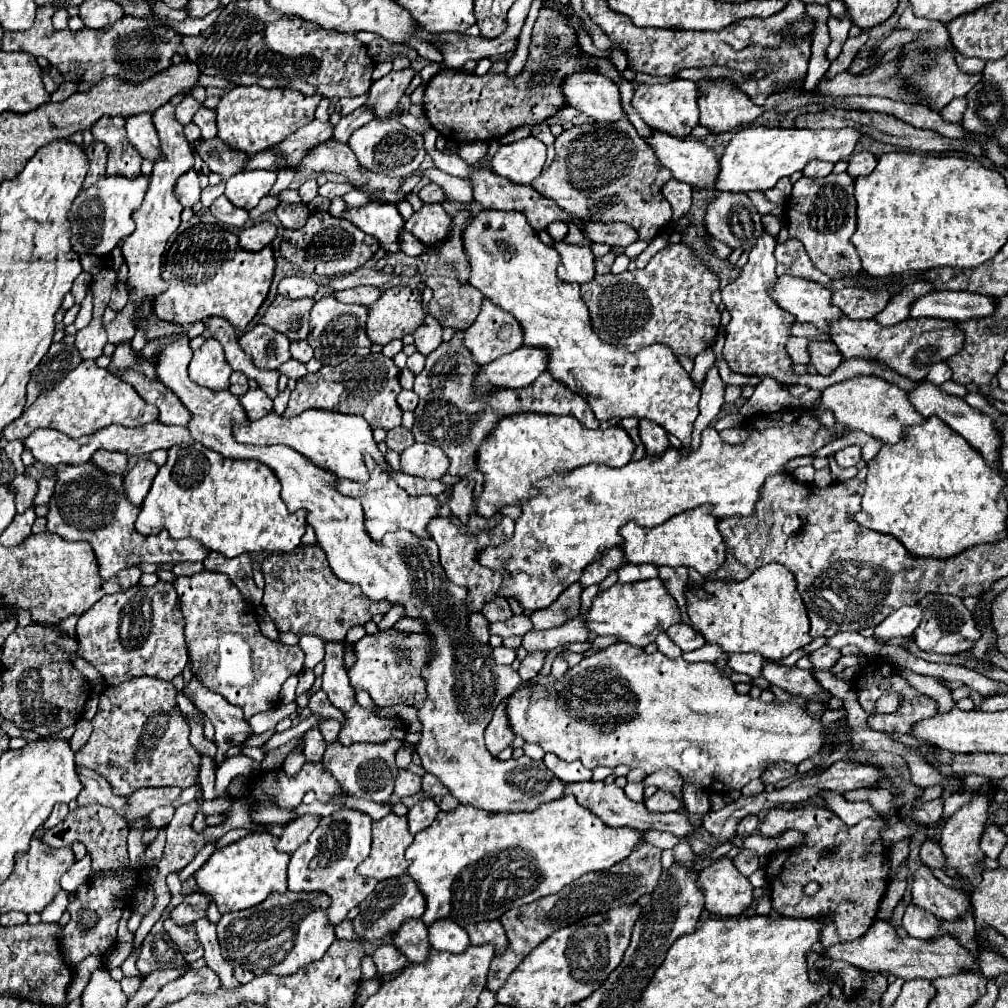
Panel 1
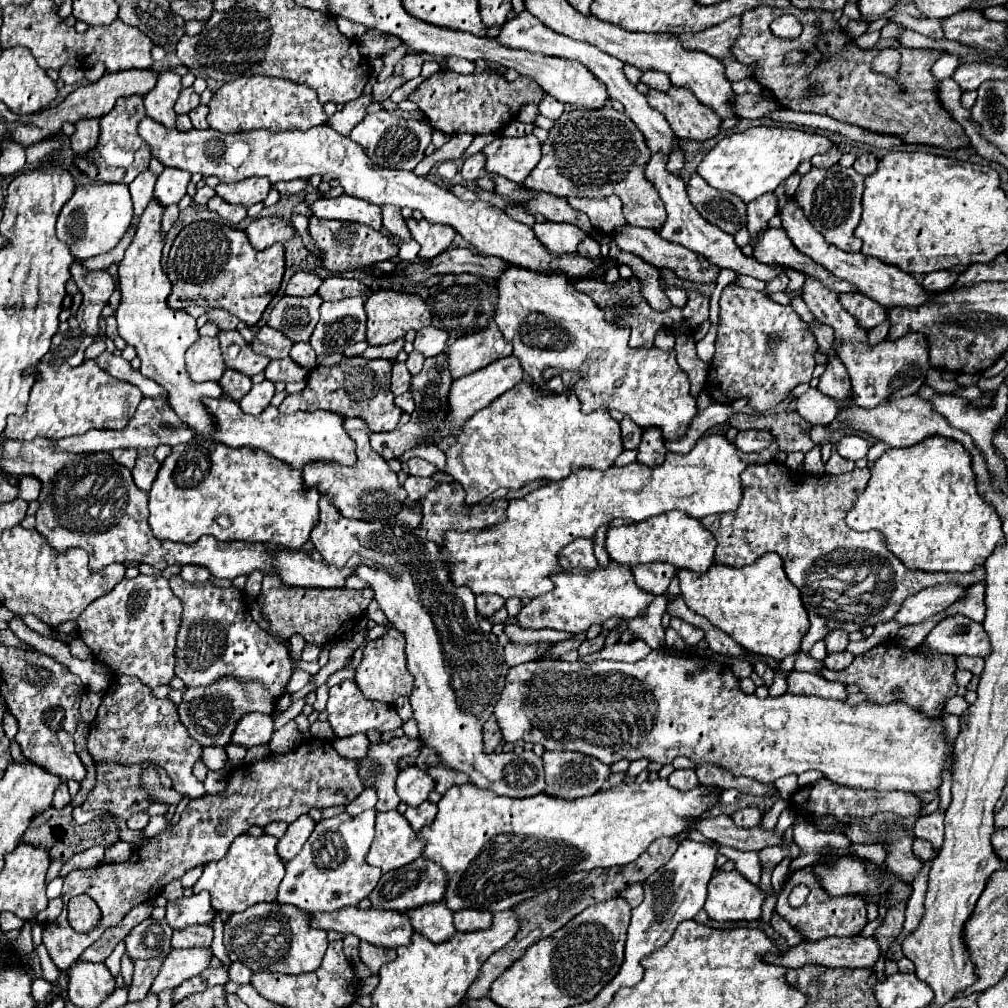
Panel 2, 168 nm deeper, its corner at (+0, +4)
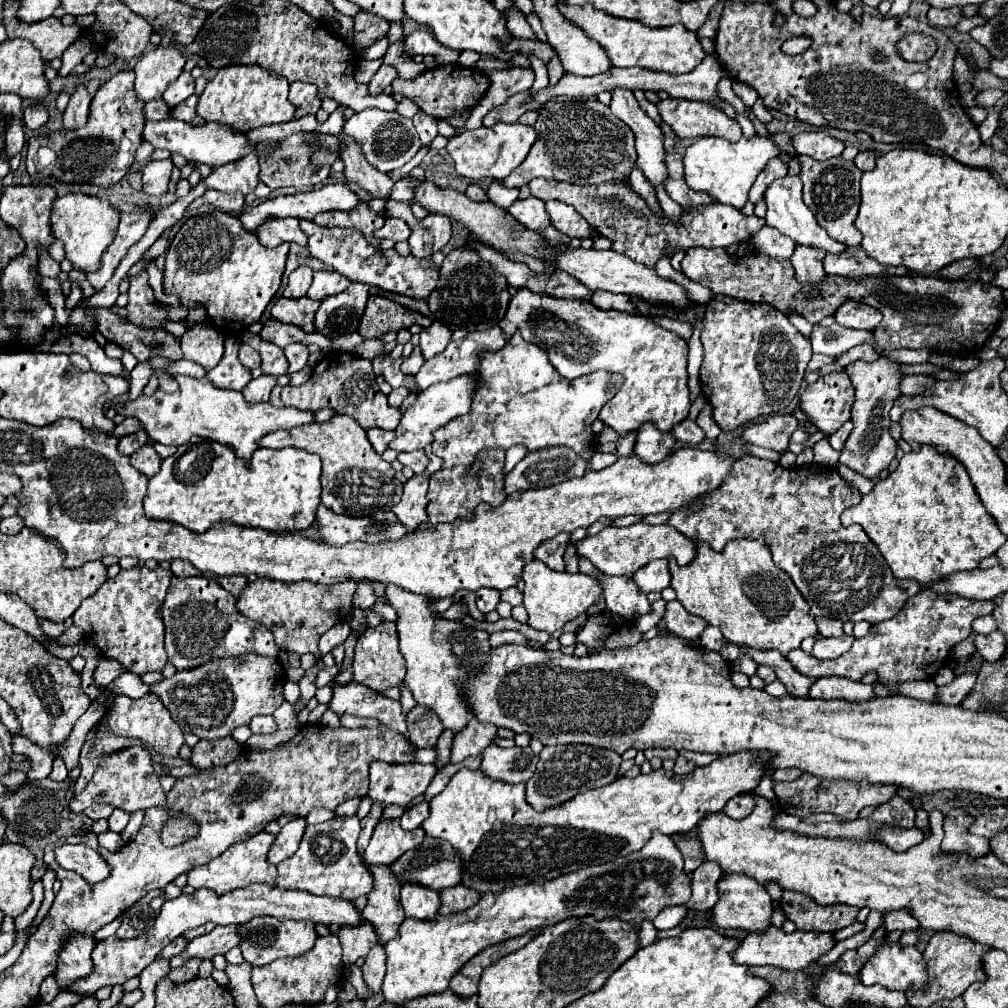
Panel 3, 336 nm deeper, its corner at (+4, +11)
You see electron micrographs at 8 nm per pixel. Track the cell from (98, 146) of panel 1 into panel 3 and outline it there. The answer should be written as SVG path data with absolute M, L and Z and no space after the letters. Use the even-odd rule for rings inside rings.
M79 84L75 88L75 92L71 94L71 100L63 112L63 128L77 128L83 126L89 118L89 104L91 104L91 96L87 92L87 88L83 84Z

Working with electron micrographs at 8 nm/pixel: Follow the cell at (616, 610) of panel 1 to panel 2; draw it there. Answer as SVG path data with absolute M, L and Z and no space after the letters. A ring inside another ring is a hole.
M609 563L607 569L597 567L589 573L573 573L563 569L561 573L553 573L553 583L555 583L553 593L537 597L529 605L521 607L519 615L515 617L515 623L519 627L579 633L587 631L595 623L603 625L611 617L619 617L621 621L631 621L635 617L641 617L655 599L653 593L637 587L631 569L619 563Z

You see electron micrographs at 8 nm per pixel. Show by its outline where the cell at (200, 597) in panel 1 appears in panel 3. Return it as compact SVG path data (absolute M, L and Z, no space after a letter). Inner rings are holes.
M173 576L161 606L161 618L165 624L165 652L177 670L189 670L221 656L255 652L275 658L279 654L279 648L273 642L273 634L257 622L245 618L235 608L235 596L205 576Z

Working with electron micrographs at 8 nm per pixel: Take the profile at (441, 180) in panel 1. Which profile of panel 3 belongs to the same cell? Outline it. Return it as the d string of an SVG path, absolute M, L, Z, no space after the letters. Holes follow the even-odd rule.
M567 96L553 98L553 102L547 102L539 112L533 128L537 140L523 164L503 180L507 188L521 188L539 176L581 186L615 182L627 178L637 160L633 130L613 116L609 106L597 100L579 102Z

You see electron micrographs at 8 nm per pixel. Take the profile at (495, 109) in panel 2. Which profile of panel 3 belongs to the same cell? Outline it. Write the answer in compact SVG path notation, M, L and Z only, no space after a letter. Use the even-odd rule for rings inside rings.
M445 64L433 70L425 70L413 80L401 80L401 78L393 80L395 92L405 94L409 100L413 100L419 106L419 110L423 110L433 118L447 118L455 110L473 108L483 98L487 88L489 88L489 80L485 74L481 74L479 70L465 70L463 66L457 64Z

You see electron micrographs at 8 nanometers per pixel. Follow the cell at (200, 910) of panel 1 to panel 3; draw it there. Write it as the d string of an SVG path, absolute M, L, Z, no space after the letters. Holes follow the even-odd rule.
M253 884L241 890L233 890L229 894L213 894L213 890L201 888L189 896L181 894L179 898L167 900L163 904L161 914L155 920L155 926L141 934L137 940L121 940L117 936L111 936L107 940L97 942L91 960L93 960L93 972L85 978L79 978L77 982L69 984L67 990L77 992L81 996L91 996L103 986L117 986L125 980L139 976L155 958L157 954L173 942L177 936L181 936L185 930L197 928L205 922L213 924L243 924L257 916L275 916L275 918L291 918L291 920L311 920L311 922L323 922L323 924L357 924L361 920L361 912L353 908L351 902L339 900L339 898L325 898L325 896L313 896L309 892L301 890L285 890L269 884Z

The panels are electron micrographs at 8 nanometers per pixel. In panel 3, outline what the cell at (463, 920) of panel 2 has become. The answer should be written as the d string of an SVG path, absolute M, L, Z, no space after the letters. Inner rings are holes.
M455 886L449 890L441 890L441 914L451 914L451 912L461 912L467 910L469 906L475 906L479 902L477 890L471 890L467 886Z

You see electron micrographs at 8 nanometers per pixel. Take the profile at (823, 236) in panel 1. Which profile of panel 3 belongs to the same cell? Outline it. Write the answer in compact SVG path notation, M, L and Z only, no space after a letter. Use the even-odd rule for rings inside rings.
M801 156L801 180L803 180L803 200L809 210L815 212L817 222L827 230L829 238L845 244L859 246L861 232L855 230L855 218L859 212L859 180L861 170L843 158L831 158L825 162L817 162L813 158Z

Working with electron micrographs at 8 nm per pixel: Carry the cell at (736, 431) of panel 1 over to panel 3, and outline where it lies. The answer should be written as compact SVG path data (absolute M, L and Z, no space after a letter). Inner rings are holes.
M793 414L773 416L761 424L747 426L743 430L743 440L747 440L749 444L755 444L755 446L785 452L795 428L797 428L797 418Z

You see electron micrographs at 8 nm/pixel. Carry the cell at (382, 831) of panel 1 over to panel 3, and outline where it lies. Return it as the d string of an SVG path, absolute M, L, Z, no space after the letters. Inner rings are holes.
M381 820L375 826L369 846L365 848L365 860L389 866L407 850L419 846L423 842L423 838L425 838L423 828L417 828L413 832L405 832L405 830L401 830L399 820L393 820L393 822Z

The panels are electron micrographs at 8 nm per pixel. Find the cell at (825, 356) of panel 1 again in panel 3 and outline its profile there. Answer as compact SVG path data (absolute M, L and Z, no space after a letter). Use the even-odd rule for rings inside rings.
M833 372L807 386L799 396L799 408L807 414L809 422L829 438L851 418L853 396L855 388L849 376L845 372Z

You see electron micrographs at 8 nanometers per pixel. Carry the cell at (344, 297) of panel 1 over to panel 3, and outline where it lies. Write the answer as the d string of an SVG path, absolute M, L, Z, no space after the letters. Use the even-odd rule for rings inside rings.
M315 272L313 274L313 284L311 284L307 296L321 302L327 296L343 292L349 284L351 282L347 278L341 278L341 274L337 274L337 272Z

